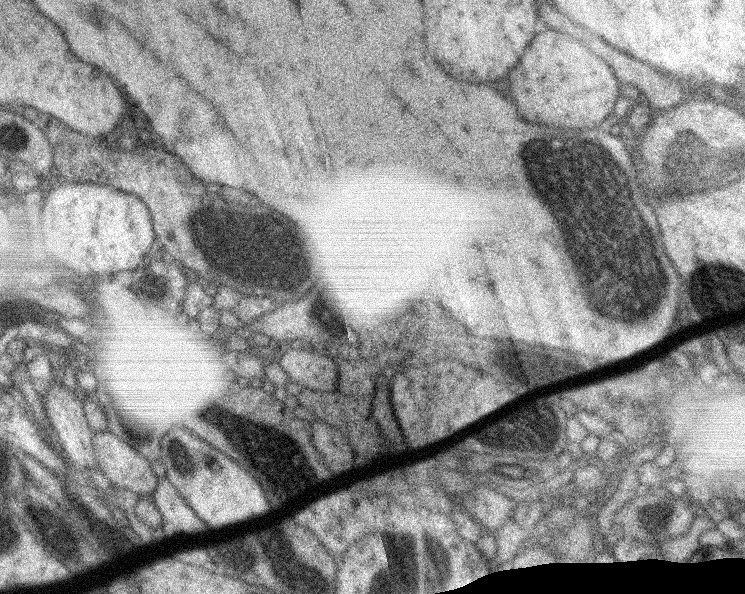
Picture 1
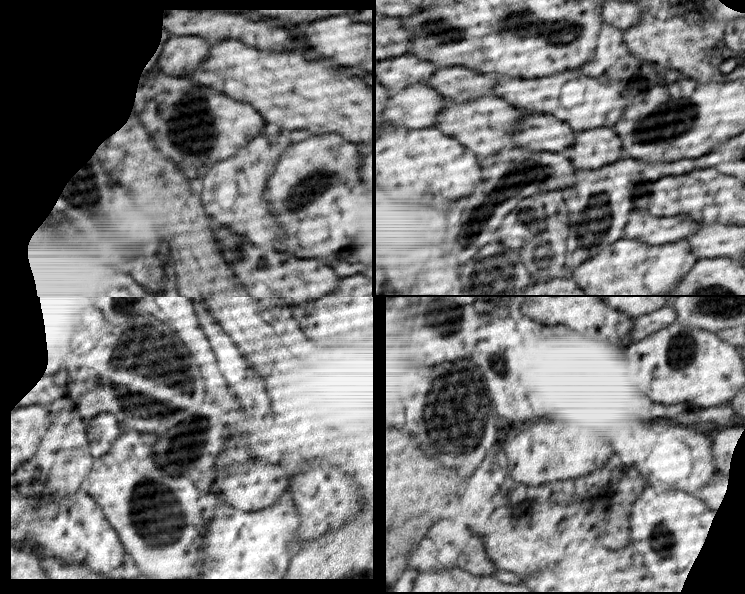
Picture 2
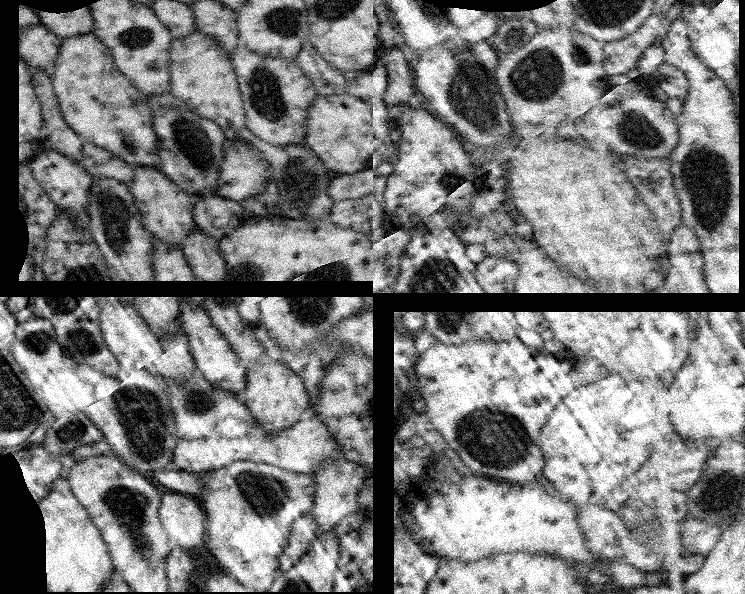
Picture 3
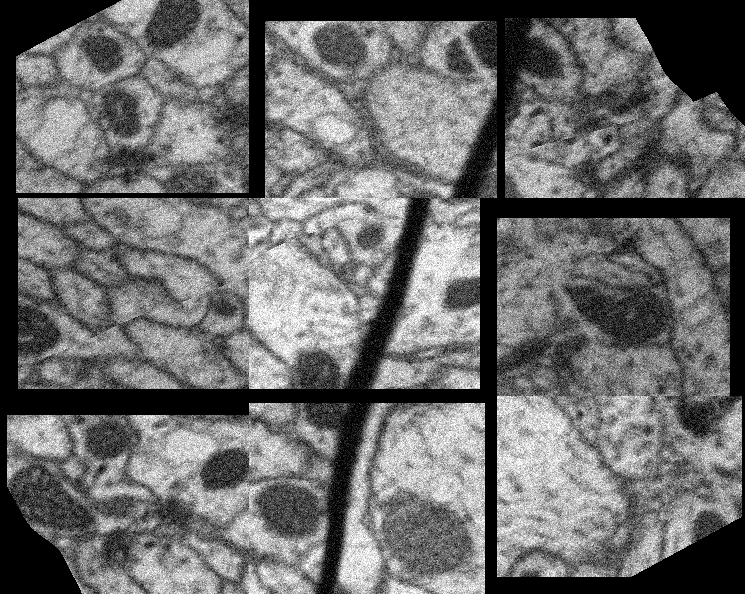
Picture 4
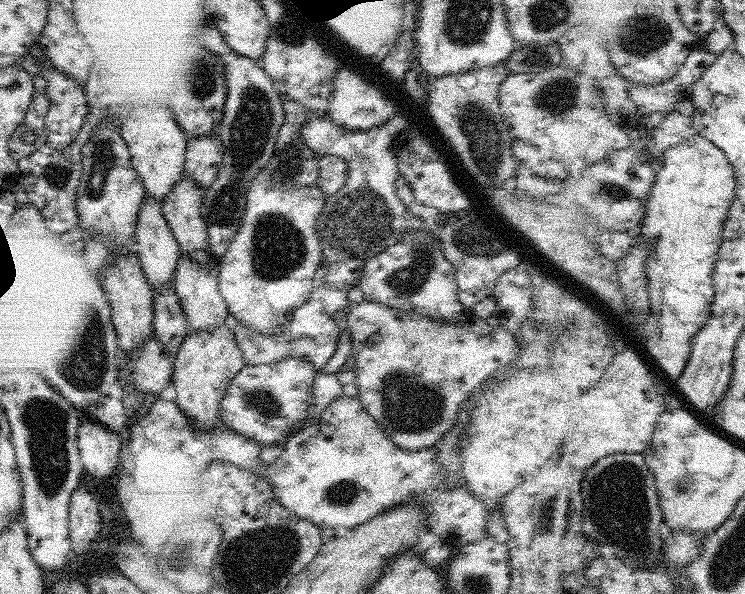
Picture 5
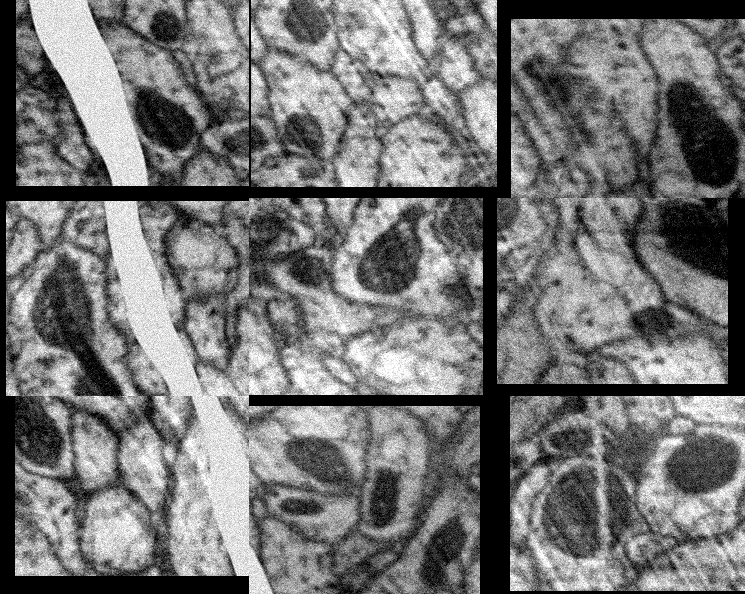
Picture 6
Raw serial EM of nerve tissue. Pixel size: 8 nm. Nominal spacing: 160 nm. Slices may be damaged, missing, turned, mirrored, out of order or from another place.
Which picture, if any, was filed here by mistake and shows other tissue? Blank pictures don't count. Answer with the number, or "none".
1

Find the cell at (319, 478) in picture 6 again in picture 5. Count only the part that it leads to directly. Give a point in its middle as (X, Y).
(265, 402)

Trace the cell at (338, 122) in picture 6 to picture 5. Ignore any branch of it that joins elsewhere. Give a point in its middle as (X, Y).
(305, 46)

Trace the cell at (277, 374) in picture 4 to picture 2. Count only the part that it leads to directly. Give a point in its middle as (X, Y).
(290, 92)

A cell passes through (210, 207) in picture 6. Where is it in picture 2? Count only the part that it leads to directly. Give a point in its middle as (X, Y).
(595, 148)

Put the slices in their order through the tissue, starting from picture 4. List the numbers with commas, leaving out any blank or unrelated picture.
4, 3, 5, 2, 6

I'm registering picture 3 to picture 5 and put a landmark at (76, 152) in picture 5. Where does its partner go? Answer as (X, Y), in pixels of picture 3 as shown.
(93, 253)

